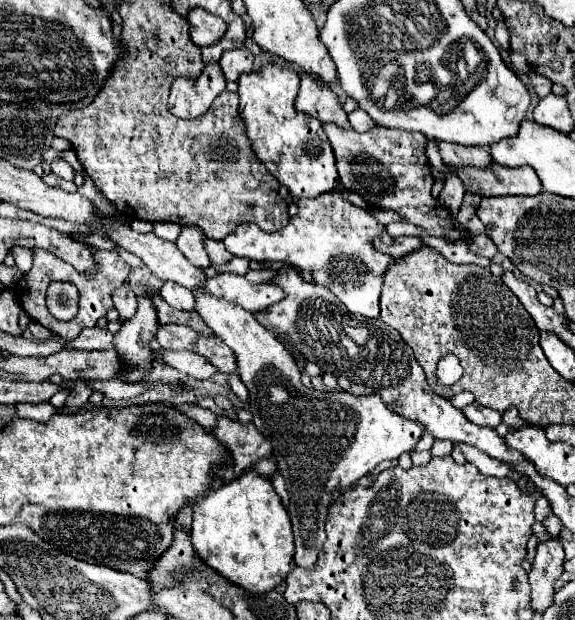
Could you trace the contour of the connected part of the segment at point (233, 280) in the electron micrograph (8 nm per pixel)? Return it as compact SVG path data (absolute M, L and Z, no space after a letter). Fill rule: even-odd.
M222 272L204 282L200 292L224 298L232 304L242 306L248 312L266 310L270 304L276 304L284 298L284 292L272 284L252 284L244 276Z

